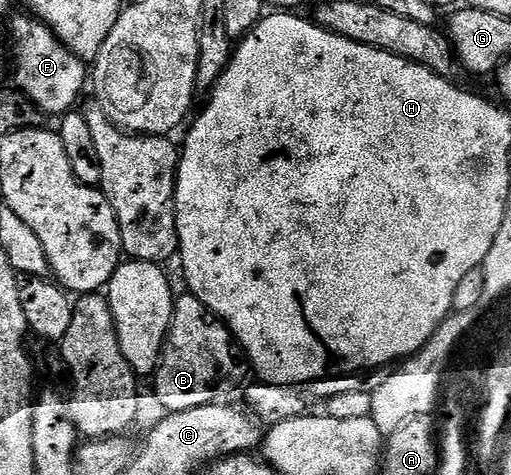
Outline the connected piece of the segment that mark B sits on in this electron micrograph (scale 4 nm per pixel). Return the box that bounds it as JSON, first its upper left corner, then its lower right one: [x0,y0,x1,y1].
[154,292,245,414]

